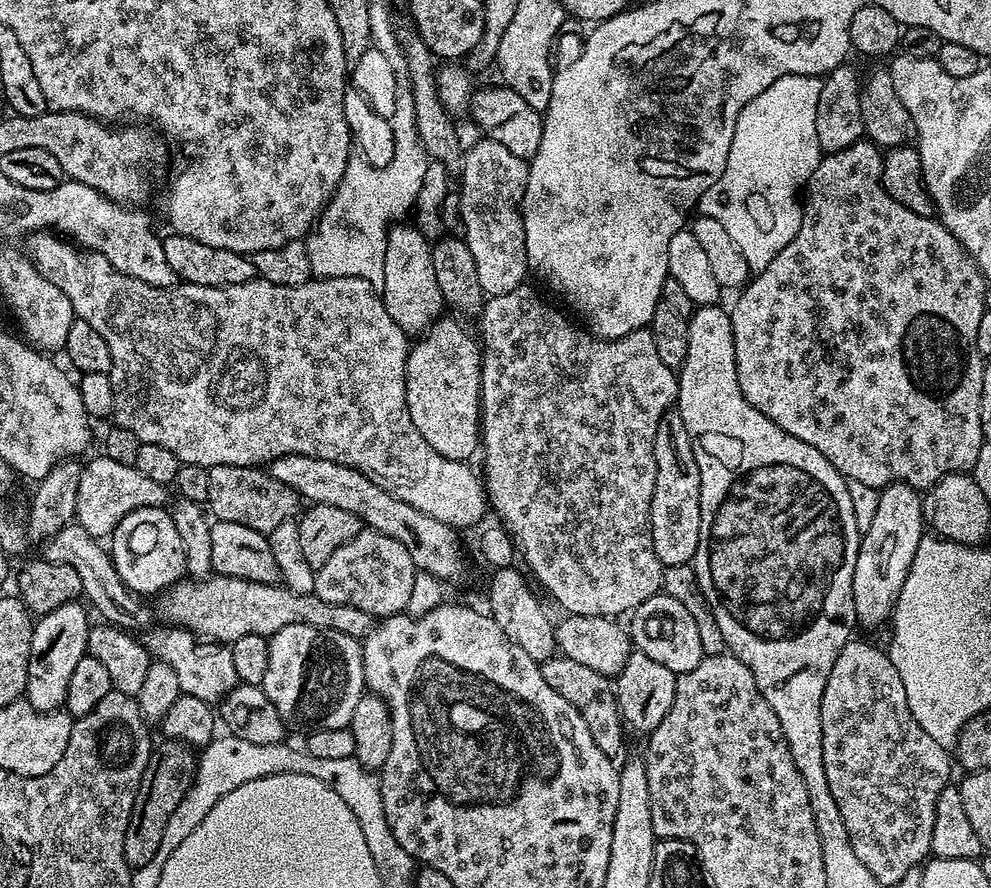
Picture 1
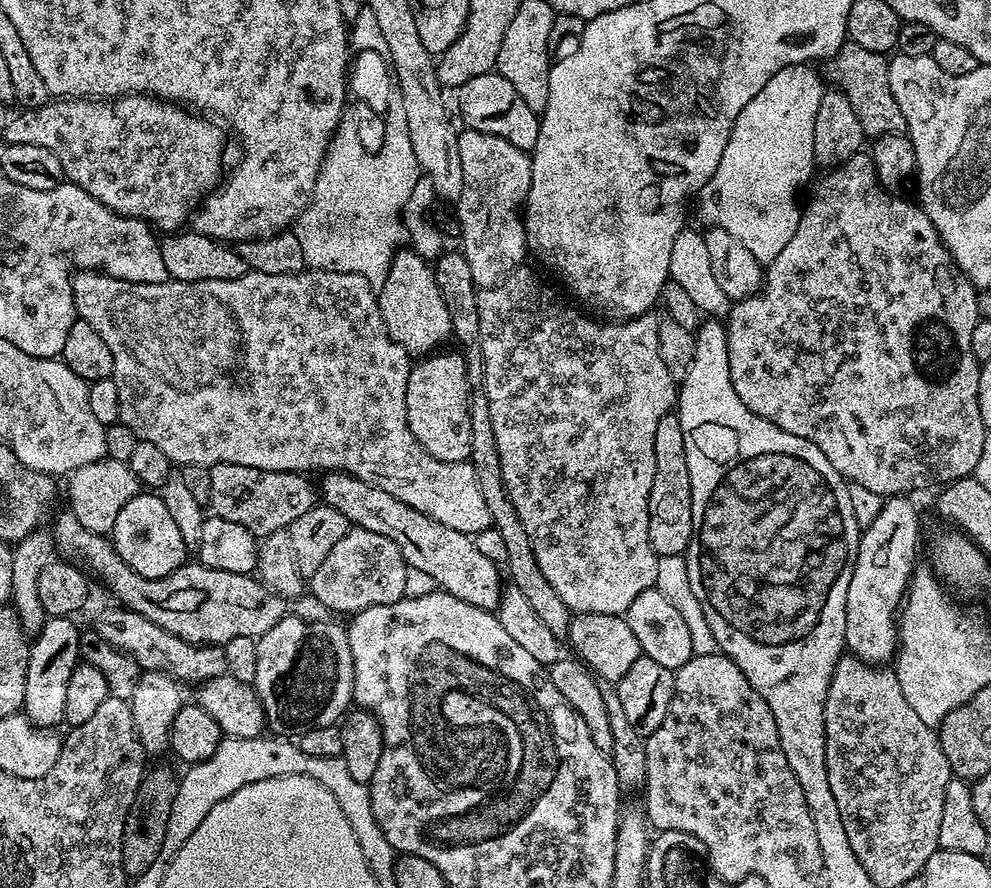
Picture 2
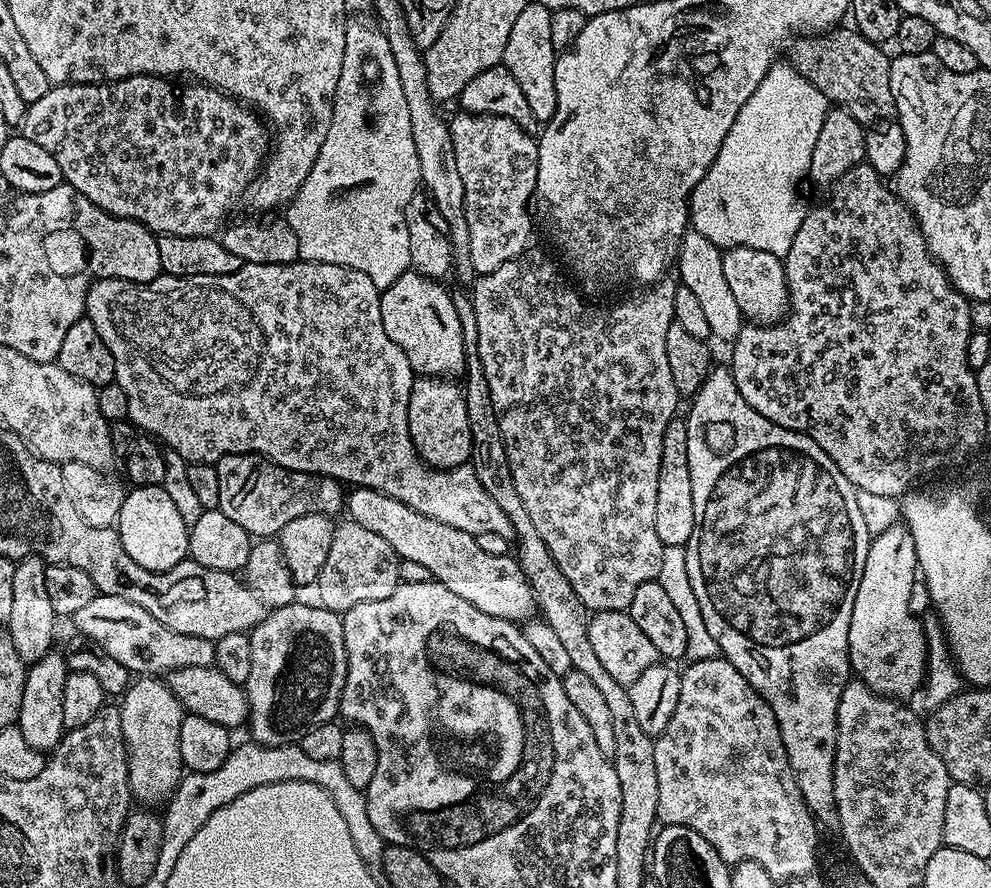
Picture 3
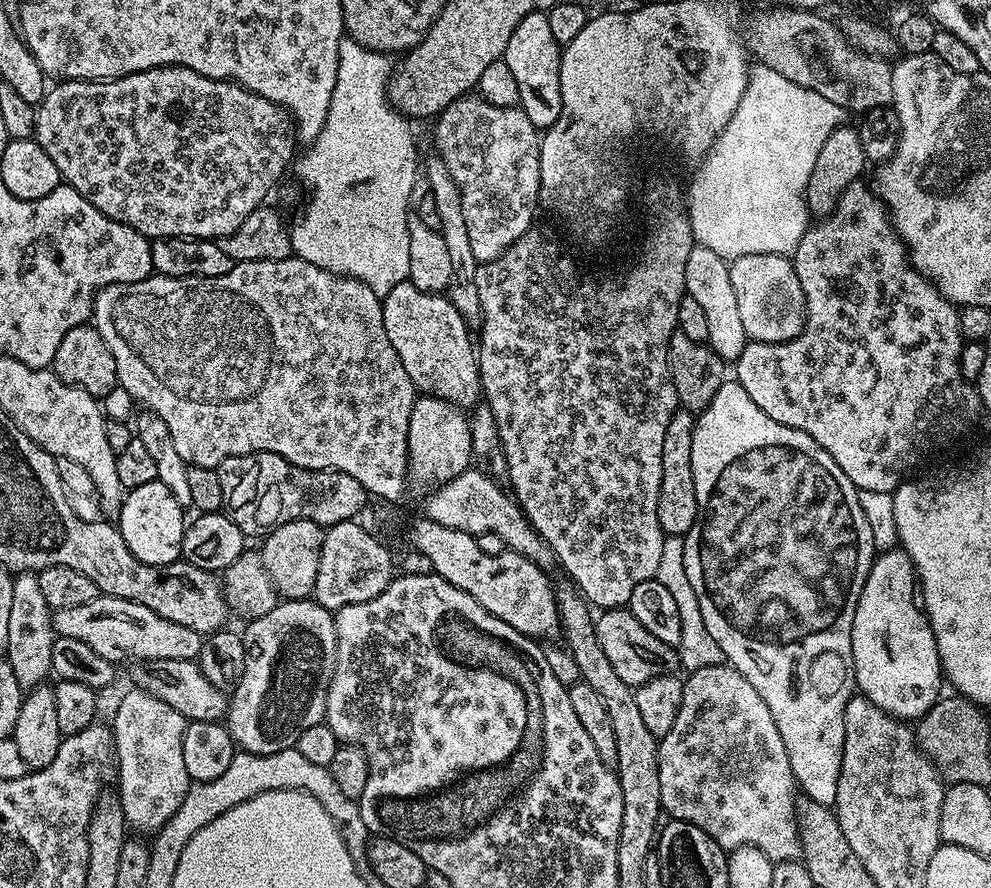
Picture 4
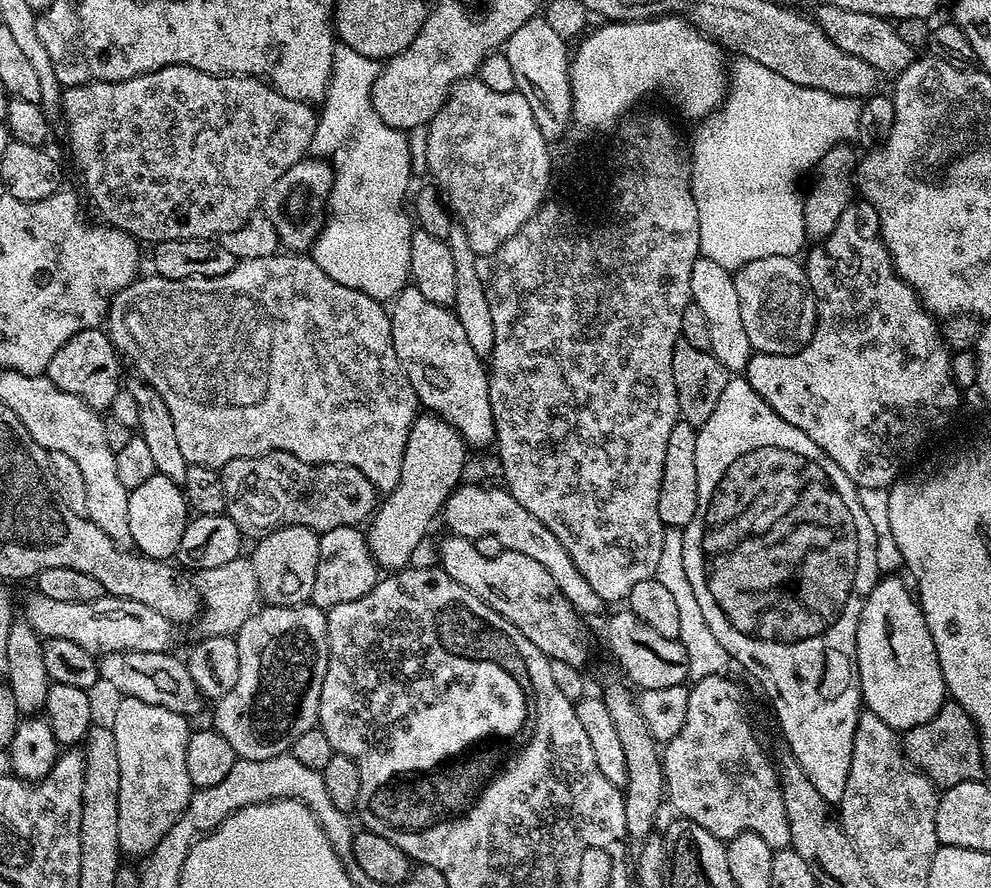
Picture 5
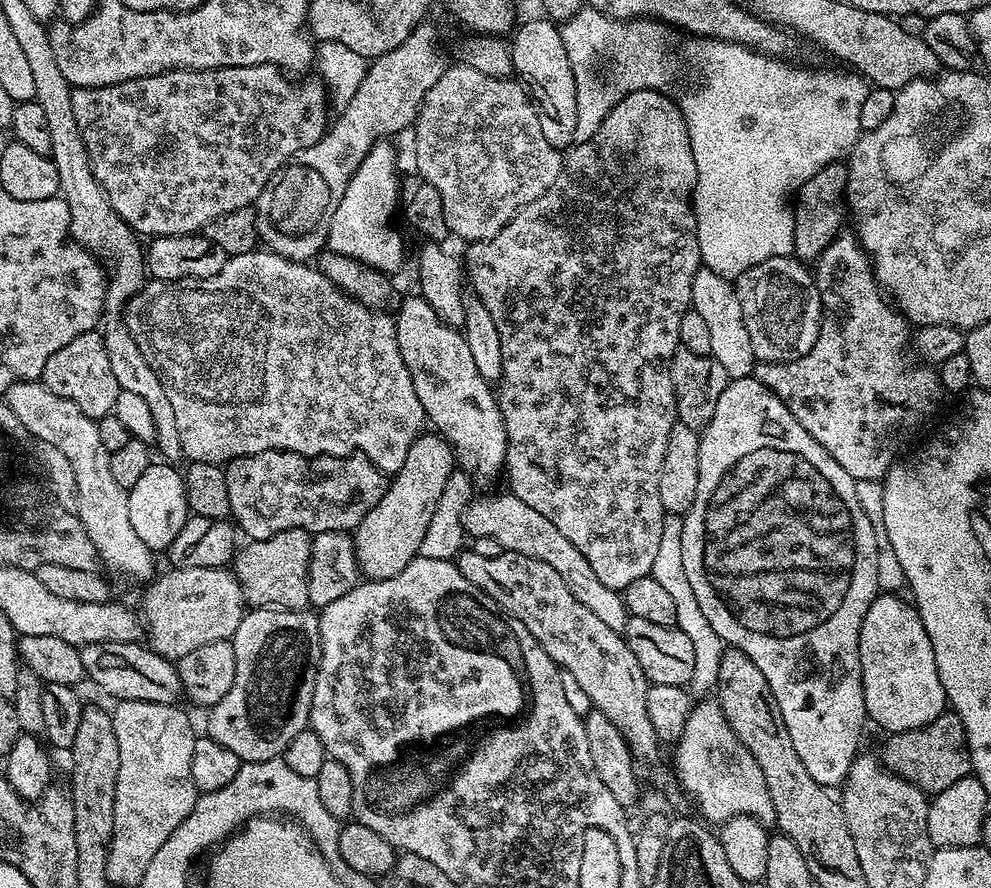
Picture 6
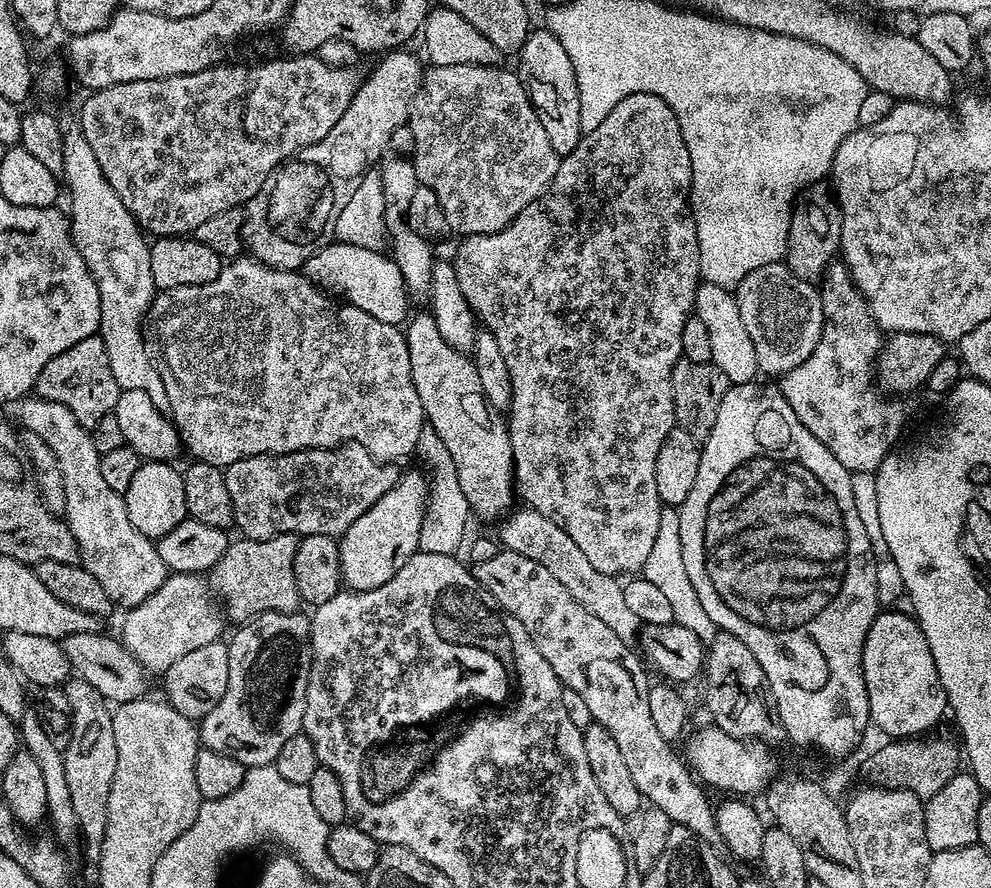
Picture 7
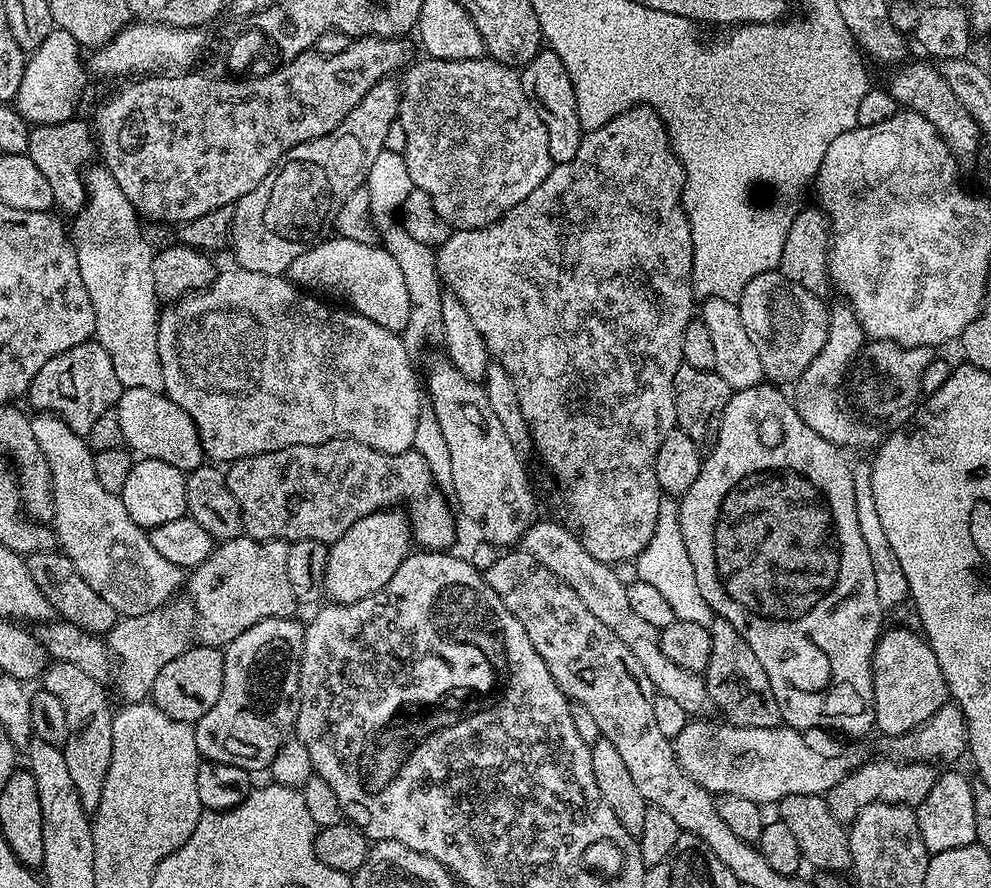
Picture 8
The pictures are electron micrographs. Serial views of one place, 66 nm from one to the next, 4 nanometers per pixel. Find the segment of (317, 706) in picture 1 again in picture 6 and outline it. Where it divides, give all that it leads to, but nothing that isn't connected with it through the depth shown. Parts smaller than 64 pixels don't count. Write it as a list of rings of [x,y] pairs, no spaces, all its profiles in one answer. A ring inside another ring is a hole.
[[[252,608],[245,611],[242,622],[238,626],[238,630],[233,634],[231,642],[234,646],[234,662],[236,663],[234,666],[234,683],[230,685],[230,690],[226,690],[223,698],[212,705],[207,713],[207,716],[209,716],[206,734],[210,738],[214,738],[214,742],[218,742],[218,746],[226,746],[226,750],[238,754],[241,762],[262,762],[263,760],[274,760],[283,757],[290,738],[294,738],[294,734],[298,734],[302,729],[309,727],[310,702],[314,702],[314,682],[320,665],[319,615],[312,610],[297,610],[295,608]]]

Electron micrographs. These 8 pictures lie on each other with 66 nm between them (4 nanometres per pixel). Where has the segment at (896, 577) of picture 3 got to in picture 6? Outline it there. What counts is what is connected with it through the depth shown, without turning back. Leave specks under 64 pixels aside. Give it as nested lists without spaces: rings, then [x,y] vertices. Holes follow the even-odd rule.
[[[896,594],[877,595],[870,610],[866,610],[866,618],[862,618],[858,642],[867,719],[885,728],[888,734],[926,726],[946,711],[944,687],[942,678],[938,678],[930,634],[926,634],[926,626],[922,626],[915,607],[900,598]]]

